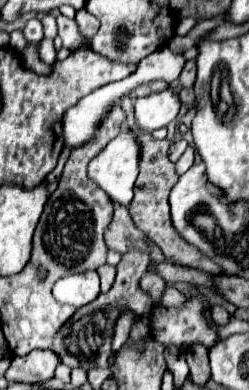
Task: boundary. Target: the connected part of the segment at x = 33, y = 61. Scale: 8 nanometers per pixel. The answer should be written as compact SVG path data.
M28 43L21 53L21 60L26 68L33 70L37 74L49 74L51 66L43 63L38 55L38 43Z

